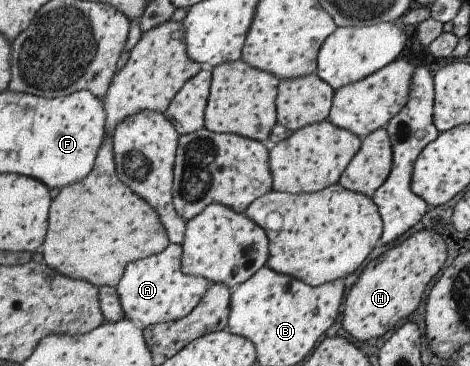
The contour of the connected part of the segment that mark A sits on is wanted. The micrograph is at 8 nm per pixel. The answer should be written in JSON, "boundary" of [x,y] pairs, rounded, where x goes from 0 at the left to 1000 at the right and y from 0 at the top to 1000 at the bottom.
{"boundary":[[[357,667],[338,694],[274,719],[247,781],[266,872],[298,883],[306,896],[381,874],[421,836],[447,773],[432,760],[391,751],[385,738],[387,672]]]}

